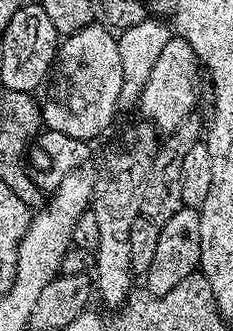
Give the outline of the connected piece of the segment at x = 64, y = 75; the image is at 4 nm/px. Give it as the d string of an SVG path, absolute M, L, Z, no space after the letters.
M94 22L88 24L83 30L79 30L75 34L64 37L60 41L59 47L57 49L57 59L55 61L55 67L51 73L51 85L53 84L53 89L49 92L49 101L42 103L41 107L41 118L46 129L51 131L58 131L62 134L67 134L70 138L77 138L81 140L86 140L88 142L95 141L97 135L108 126L113 120L113 114L119 110L118 100L119 100L119 90L123 84L123 62L119 58L119 46L117 45L117 36L114 35L112 31L104 23Z

